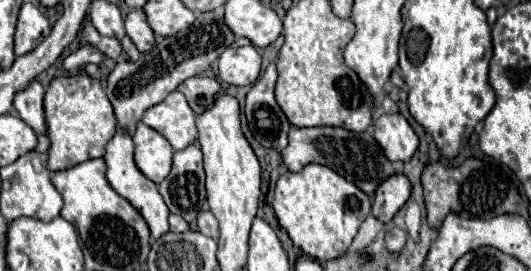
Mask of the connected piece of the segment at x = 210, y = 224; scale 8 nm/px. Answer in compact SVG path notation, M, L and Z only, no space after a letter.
M201 212L197 218L199 224L199 232L203 232L205 236L217 240L219 238L219 226L217 226L217 218L211 212Z

